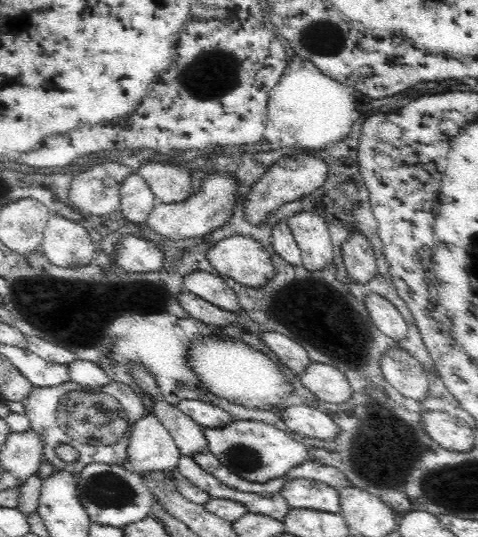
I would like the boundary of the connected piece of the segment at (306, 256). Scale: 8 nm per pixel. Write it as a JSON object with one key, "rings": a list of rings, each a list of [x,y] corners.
{"rings":[[[299,211],[285,221],[301,251],[301,262],[305,269],[317,273],[334,264],[333,244],[321,215]]]}

